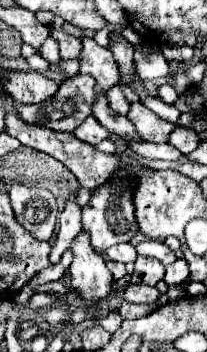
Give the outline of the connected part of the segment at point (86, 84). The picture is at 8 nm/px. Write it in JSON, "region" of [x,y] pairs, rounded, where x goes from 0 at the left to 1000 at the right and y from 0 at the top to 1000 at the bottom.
{"region":[[[386,207],[319,224],[251,281],[184,298],[77,298],[77,315],[116,349],[348,378],[425,327],[444,327],[444,287],[454,224]]]}

